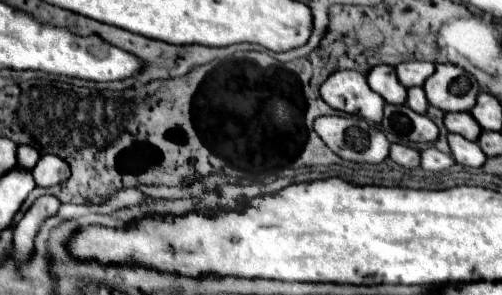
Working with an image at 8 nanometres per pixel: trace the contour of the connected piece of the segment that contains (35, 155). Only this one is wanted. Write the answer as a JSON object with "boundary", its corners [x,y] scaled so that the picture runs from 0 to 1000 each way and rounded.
{"boundary":[[[42,495],[34,522],[38,522],[38,563],[50,563],[54,576],[62,576],[74,556],[74,542],[82,536],[82,522],[66,495]]]}

